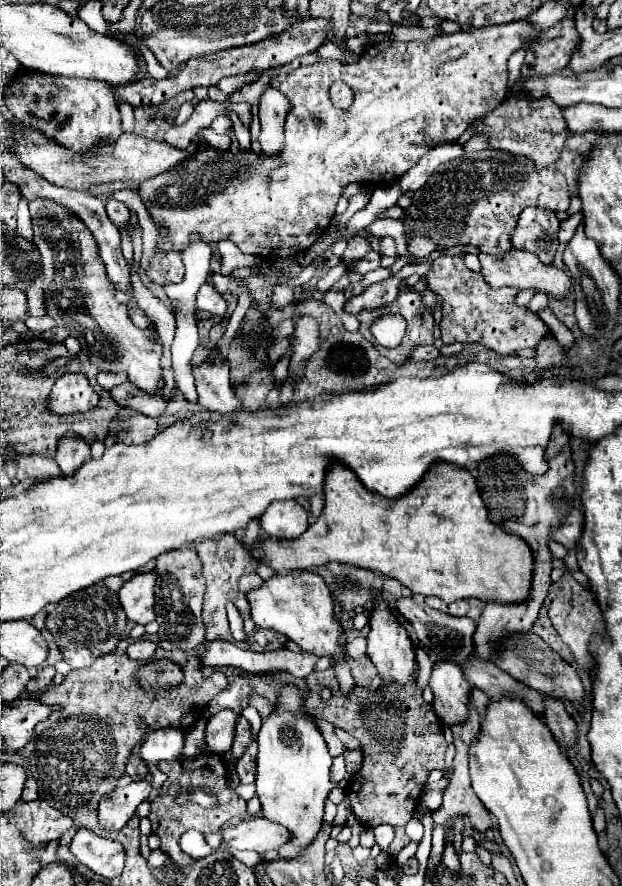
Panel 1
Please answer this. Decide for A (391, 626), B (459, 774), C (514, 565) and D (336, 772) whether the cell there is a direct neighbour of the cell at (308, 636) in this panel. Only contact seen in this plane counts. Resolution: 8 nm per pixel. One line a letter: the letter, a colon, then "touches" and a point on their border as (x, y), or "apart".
A: apart
B: apart
C: touches (296, 569)
D: apart

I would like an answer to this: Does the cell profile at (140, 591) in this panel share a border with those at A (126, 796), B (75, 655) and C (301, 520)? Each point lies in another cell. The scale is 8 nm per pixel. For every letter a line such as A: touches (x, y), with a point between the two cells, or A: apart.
A: apart
B: touches (121, 606)
C: apart

